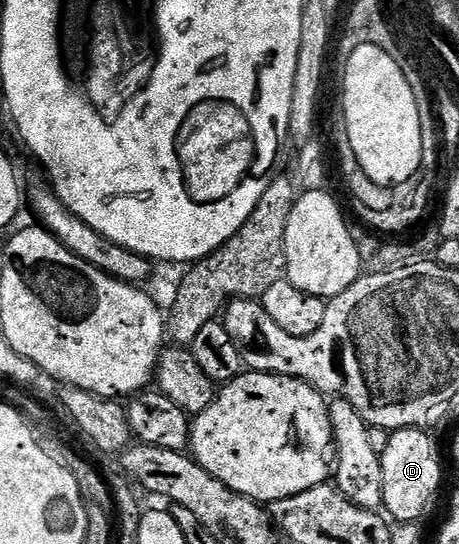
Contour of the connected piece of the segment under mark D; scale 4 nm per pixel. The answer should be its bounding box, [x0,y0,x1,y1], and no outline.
[381,428,441,523]

